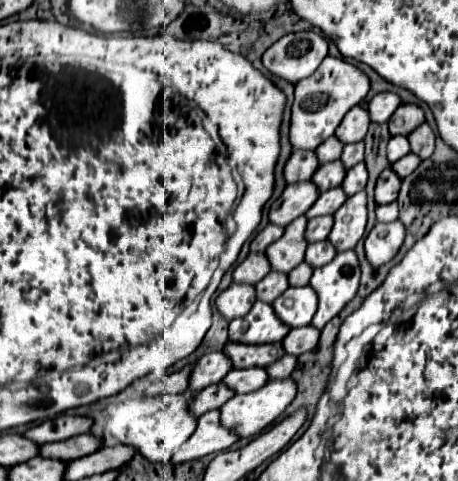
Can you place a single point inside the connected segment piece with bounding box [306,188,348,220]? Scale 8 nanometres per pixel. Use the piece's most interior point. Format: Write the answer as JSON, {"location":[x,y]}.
{"location":[328,202]}

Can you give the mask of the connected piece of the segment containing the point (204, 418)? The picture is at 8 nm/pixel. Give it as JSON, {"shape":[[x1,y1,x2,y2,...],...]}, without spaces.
{"shape":[[210,410,198,418,198,426,196,426,194,434,172,456,174,464,198,460,212,452,228,450,238,440,238,436,234,436,232,432,228,432,226,428,220,426,218,416,220,416,218,410]]}

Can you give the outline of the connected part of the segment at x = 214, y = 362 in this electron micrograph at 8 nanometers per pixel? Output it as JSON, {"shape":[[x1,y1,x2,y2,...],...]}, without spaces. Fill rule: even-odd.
{"shape":[[222,352,204,354,200,360,196,360,196,364,190,372,188,390,198,392,210,384,218,384,230,370,232,370,232,364]]}

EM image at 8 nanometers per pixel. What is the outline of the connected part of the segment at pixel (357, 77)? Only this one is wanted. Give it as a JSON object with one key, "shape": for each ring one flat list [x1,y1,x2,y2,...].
{"shape":[[326,56,324,62,318,66,318,70,296,84,294,90,294,104,292,104,292,118,290,118,290,144,294,150,316,150,318,144,322,144,326,138,334,134,344,114,356,106,370,90,368,76,358,70,356,66]]}

